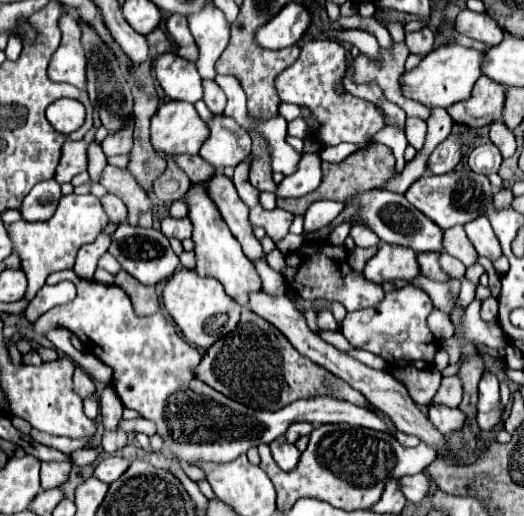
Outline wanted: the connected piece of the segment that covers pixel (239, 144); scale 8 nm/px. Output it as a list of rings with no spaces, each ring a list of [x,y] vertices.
[[[214,115],[208,123],[210,137],[200,147],[200,157],[214,167],[236,167],[250,155],[250,135],[234,119]]]

